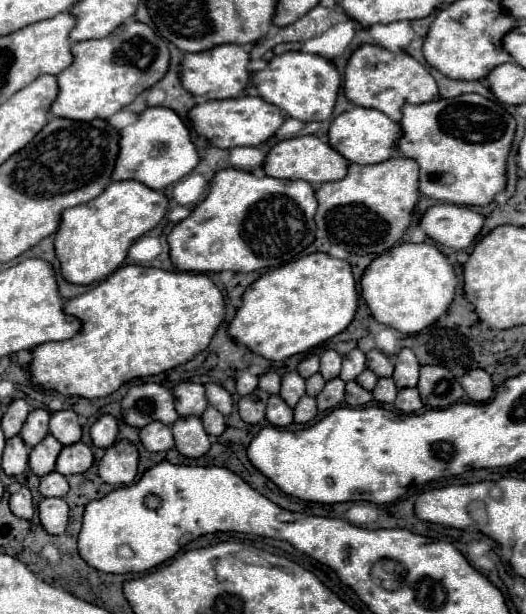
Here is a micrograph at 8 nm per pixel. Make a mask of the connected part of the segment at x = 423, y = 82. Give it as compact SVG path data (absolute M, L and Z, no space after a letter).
M361 44L349 58L347 66L345 66L345 78L343 78L343 92L345 92L345 98L351 102L351 104L357 104L357 106L363 106L363 108L375 108L375 110L381 110L383 114L387 114L391 120L399 122L401 120L401 106L405 102L409 104L423 104L423 102L429 102L437 96L437 84L433 80L433 76L425 70L423 64L419 64L413 56L405 54L405 52L391 52L391 50L385 50L381 46L373 46L373 44Z

